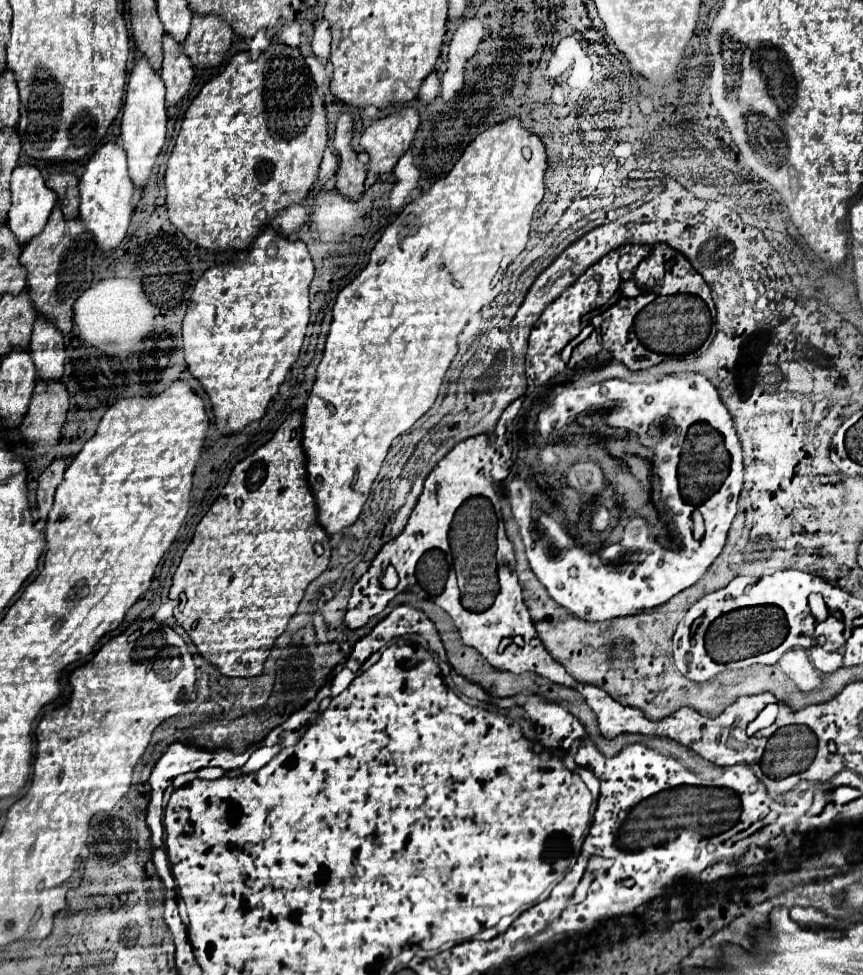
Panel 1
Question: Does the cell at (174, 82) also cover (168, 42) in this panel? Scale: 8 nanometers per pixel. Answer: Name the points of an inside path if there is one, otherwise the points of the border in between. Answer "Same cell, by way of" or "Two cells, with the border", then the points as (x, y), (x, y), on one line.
Same cell, by way of (172, 82)

